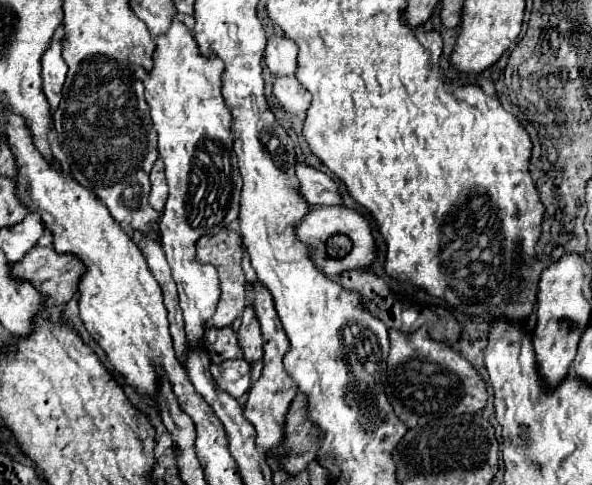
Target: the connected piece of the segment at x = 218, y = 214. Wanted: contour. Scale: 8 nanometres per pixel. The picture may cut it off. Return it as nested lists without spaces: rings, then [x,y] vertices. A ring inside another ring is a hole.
[[[173,19],[171,27],[155,37],[155,43],[153,69],[135,67],[135,73],[145,85],[145,99],[159,135],[159,155],[169,183],[159,235],[177,283],[187,339],[203,343],[203,323],[213,315],[221,291],[215,267],[195,261],[195,241],[201,235],[219,233],[239,217],[243,183],[237,165],[231,165],[231,113],[221,95],[223,61],[217,55],[201,55],[191,31],[179,19]]]

